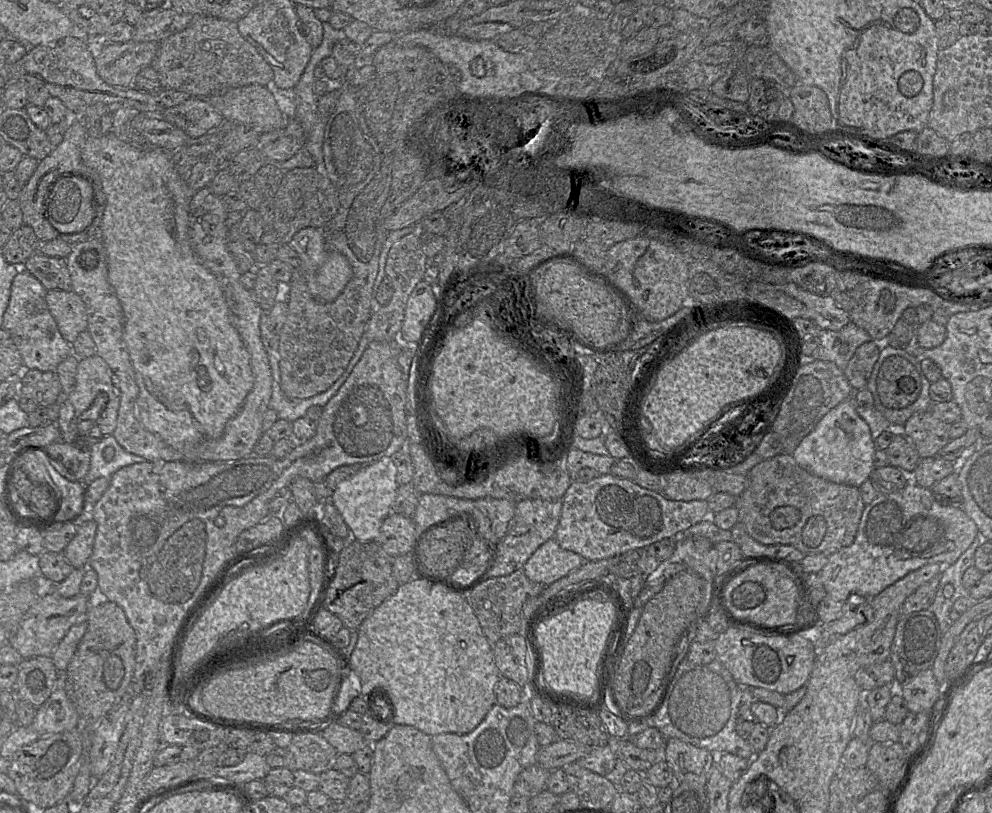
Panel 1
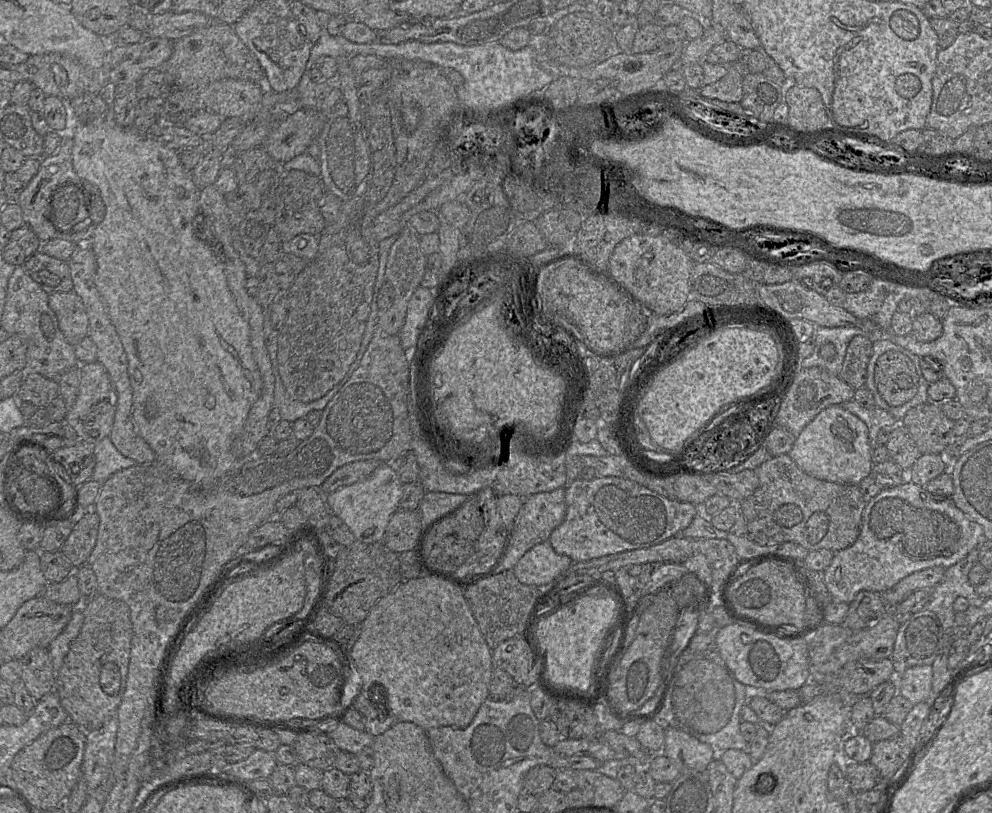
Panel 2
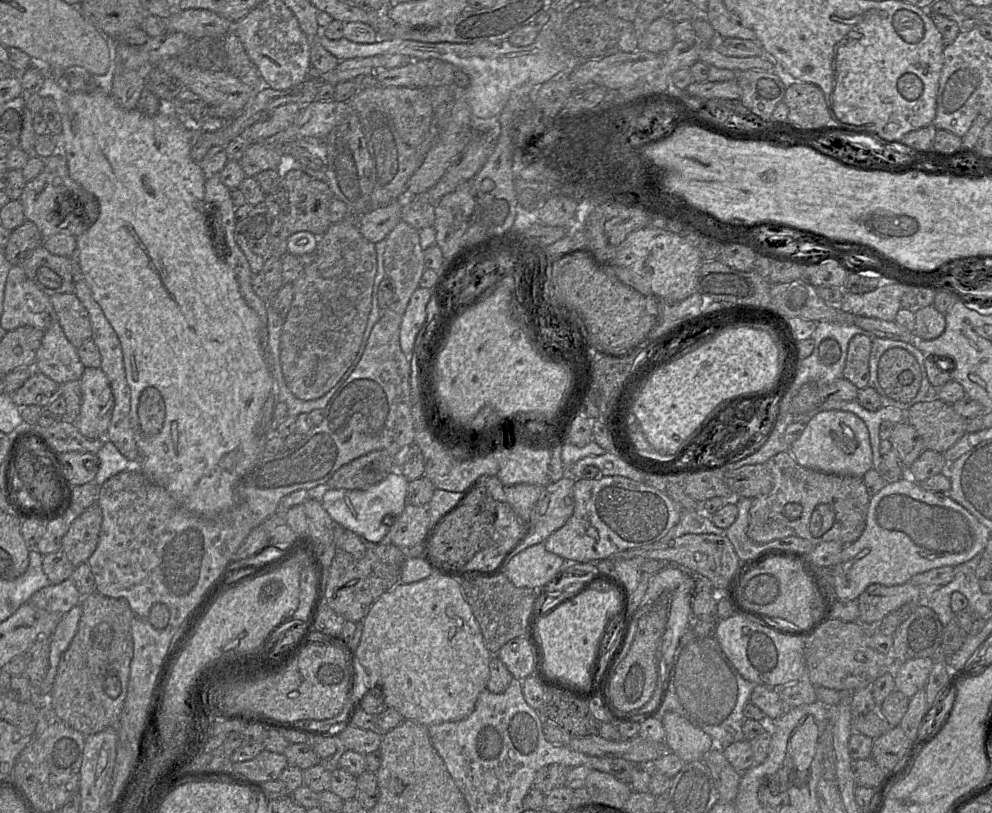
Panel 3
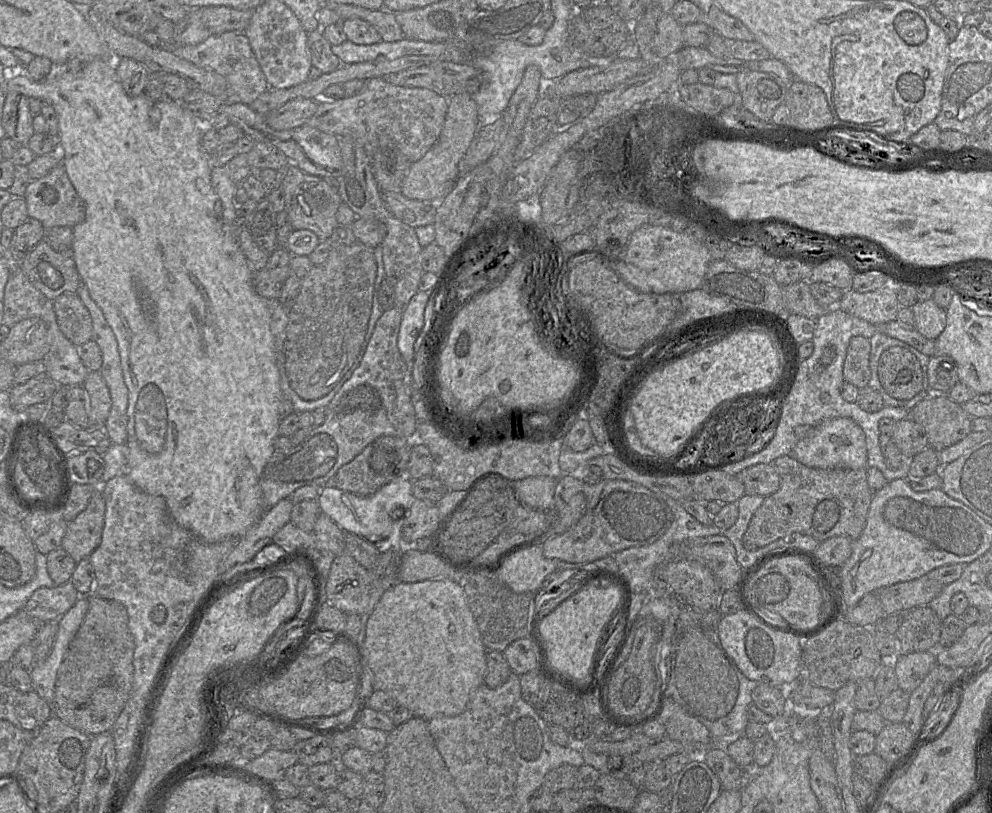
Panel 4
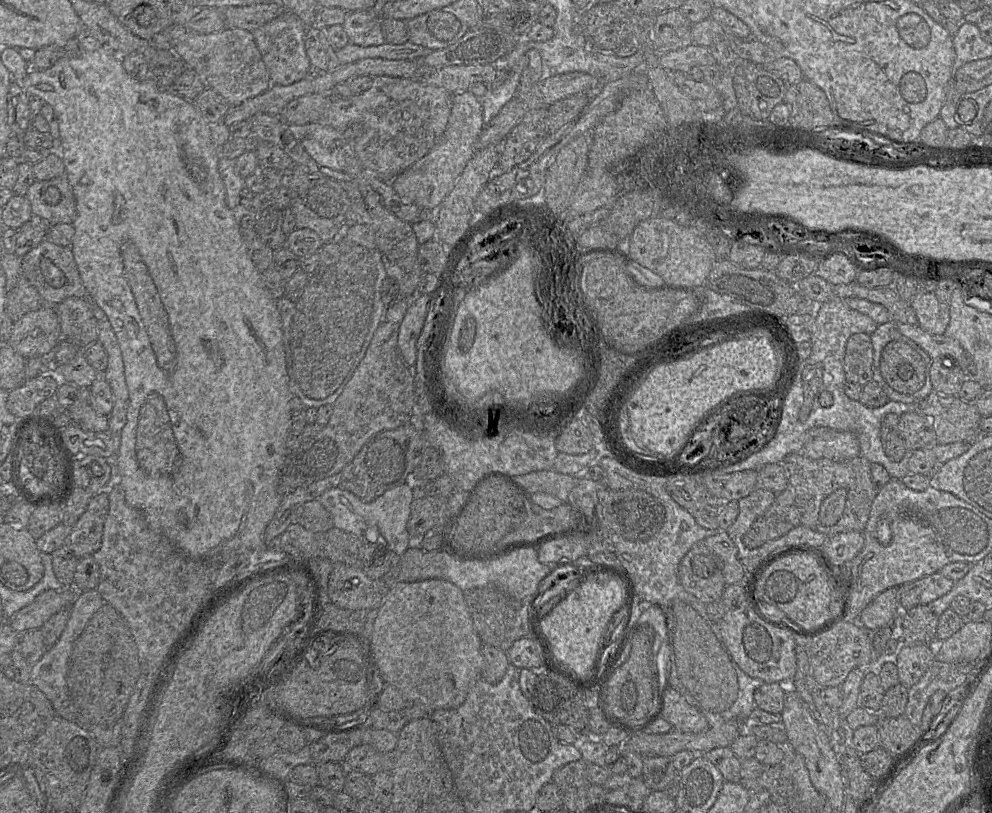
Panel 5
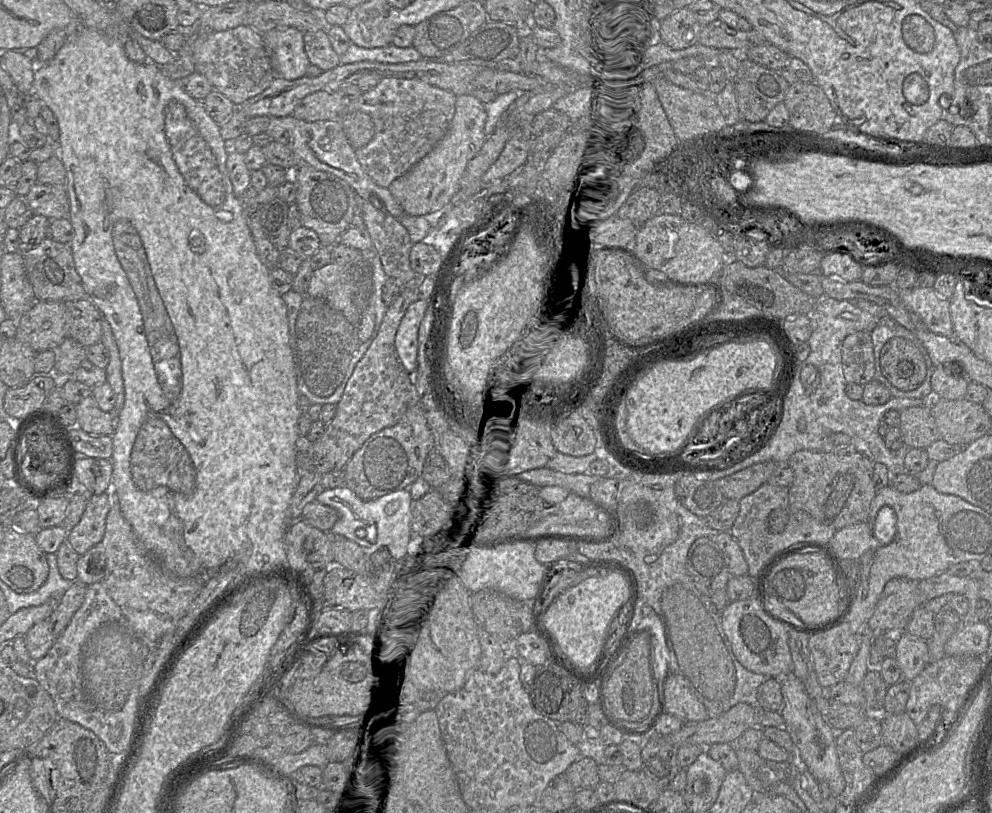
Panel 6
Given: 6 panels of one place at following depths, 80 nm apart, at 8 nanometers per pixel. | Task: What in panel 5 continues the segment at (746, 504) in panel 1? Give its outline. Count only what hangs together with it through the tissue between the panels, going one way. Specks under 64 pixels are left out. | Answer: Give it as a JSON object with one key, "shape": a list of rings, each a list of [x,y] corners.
{"shape":[[[792,453],[781,464],[787,472],[787,487],[776,494],[773,503],[744,535],[743,543],[747,548],[756,549],[798,526],[806,526],[827,537],[850,531],[863,532],[878,491],[872,483],[870,463],[866,459],[860,456],[852,460],[815,460],[802,453]]]}

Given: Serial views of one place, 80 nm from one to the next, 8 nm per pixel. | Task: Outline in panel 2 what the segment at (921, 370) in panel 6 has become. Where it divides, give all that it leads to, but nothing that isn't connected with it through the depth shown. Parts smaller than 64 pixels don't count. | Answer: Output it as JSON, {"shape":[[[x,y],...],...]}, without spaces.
{"shape":[[[889,350],[879,357],[875,384],[883,400],[892,406],[887,412],[899,423],[908,411],[929,401],[930,383],[922,371],[916,371],[912,360],[899,351]]]}

